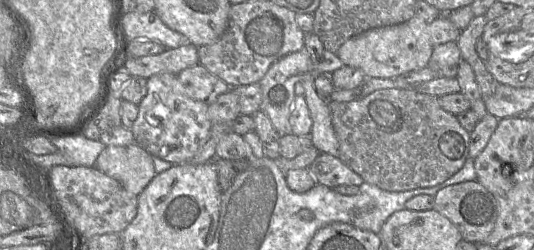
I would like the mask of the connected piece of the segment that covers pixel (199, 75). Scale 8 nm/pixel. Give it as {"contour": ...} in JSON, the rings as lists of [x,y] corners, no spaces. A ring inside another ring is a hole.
{"contour":[[[200,63],[186,68],[177,77],[187,97],[206,104],[213,103],[220,95],[231,89],[227,83],[210,73]]]}

